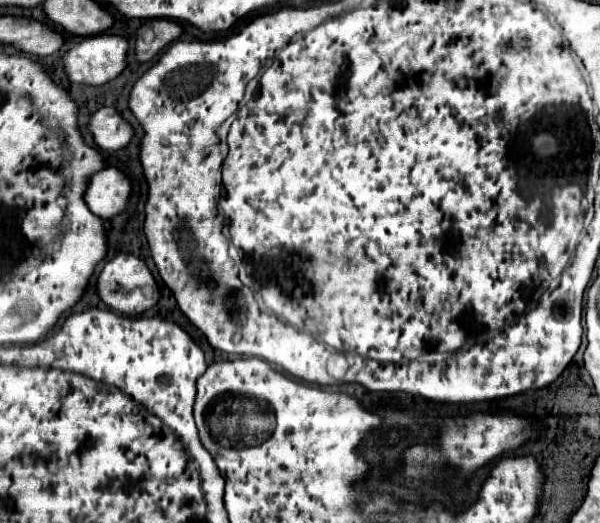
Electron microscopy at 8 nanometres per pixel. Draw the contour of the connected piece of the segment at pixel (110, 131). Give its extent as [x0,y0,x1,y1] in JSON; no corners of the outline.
[90,108,134,150]

